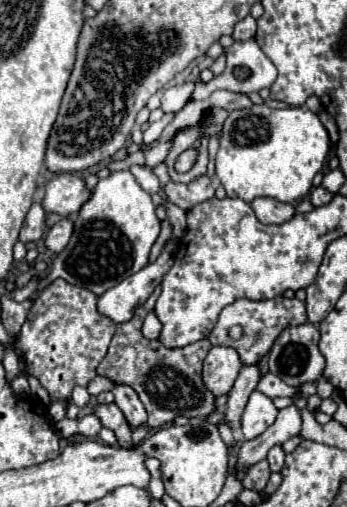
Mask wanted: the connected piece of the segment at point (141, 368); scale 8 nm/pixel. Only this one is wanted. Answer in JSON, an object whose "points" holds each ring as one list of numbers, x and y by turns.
{"points":[[157,295,149,297,131,317,127,323,119,323,117,331,111,339,109,351,105,359,99,363,97,373,103,377,109,377,113,383,129,385,137,391,141,403,147,409,149,415,149,427,159,429,165,423,171,423,175,417,207,417,215,413,215,395,205,387,201,379,201,367,203,359,211,349,209,339,195,341,181,349,167,349,159,341,151,341,143,337,141,325,145,315,155,307]]}

